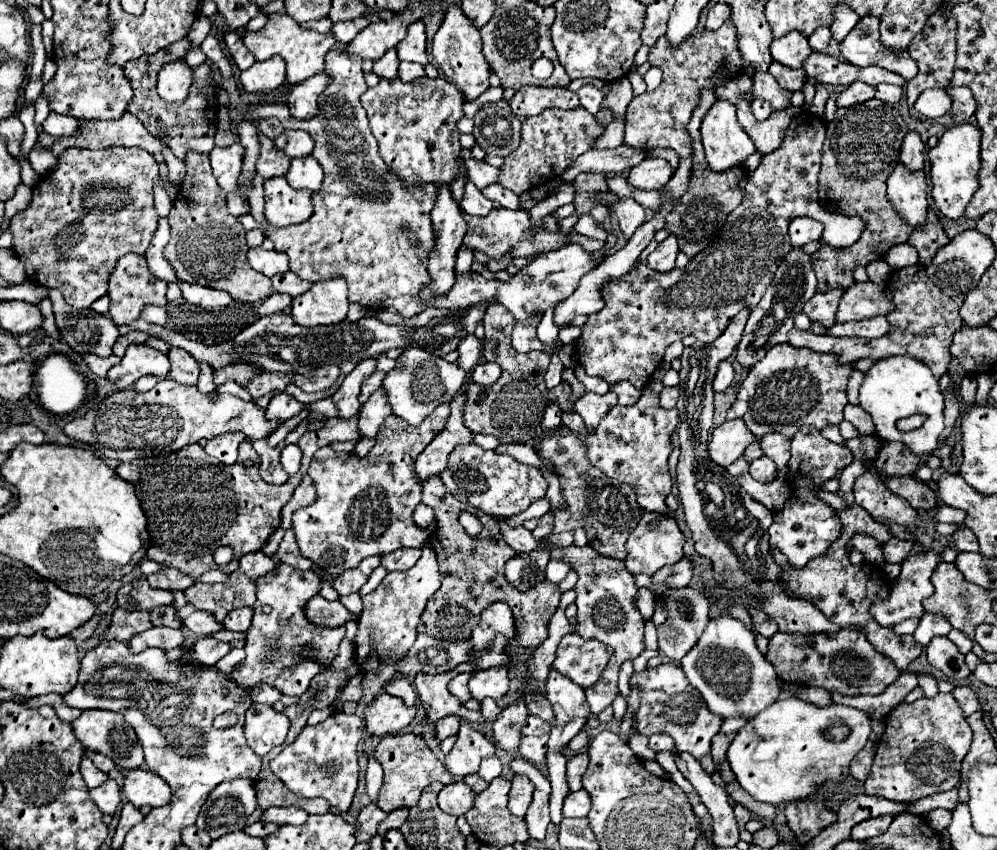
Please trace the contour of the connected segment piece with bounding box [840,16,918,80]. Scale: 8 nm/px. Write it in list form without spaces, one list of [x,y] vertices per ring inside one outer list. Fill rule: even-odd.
[[[864,16],[860,24],[856,24],[856,28],[852,28],[852,32],[846,36],[846,40],[842,40],[840,56],[854,66],[880,66],[900,74],[904,80],[912,80],[918,72],[916,64],[912,64],[908,52],[894,56],[888,48],[880,46],[878,22],[880,20],[874,16]]]

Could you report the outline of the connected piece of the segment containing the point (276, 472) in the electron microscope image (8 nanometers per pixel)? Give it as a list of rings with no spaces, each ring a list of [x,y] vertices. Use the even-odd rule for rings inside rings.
[[[254,440],[254,450],[260,456],[260,476],[268,484],[284,484],[288,480],[288,474],[280,466],[280,452],[278,448],[270,448],[266,440]]]

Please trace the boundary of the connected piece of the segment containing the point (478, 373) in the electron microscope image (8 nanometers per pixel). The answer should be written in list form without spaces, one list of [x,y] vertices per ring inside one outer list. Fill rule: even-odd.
[[[482,362],[472,370],[472,382],[480,386],[492,386],[500,378],[500,368],[492,362]]]

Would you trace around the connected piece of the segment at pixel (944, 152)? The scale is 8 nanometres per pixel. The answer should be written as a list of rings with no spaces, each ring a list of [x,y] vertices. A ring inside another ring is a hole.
[[[974,124],[952,126],[944,132],[940,142],[930,148],[930,180],[932,180],[932,198],[936,208],[948,218],[964,216],[964,210],[978,188],[976,172],[980,168],[980,128]]]

